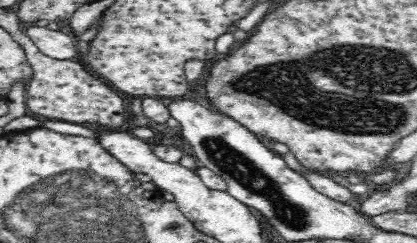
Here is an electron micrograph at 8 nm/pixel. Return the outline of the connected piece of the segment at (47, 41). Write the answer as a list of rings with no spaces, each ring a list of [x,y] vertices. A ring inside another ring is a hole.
[[[32,25],[23,26],[24,32],[34,41],[41,53],[58,60],[71,60],[79,55],[74,35],[61,30]]]

